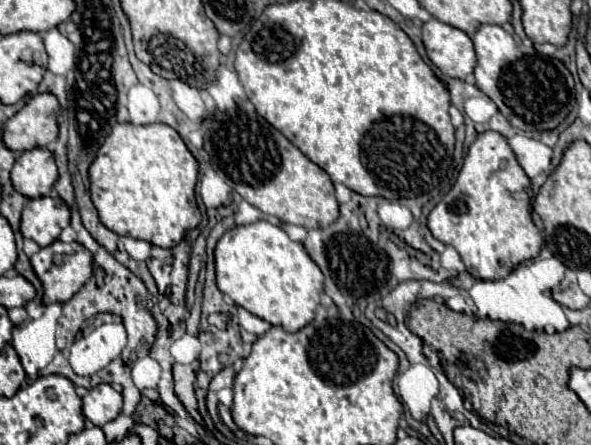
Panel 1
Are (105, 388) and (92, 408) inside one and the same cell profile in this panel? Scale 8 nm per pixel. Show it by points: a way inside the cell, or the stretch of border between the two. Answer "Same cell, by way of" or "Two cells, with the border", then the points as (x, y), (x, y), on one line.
Same cell, by way of (102, 399)

